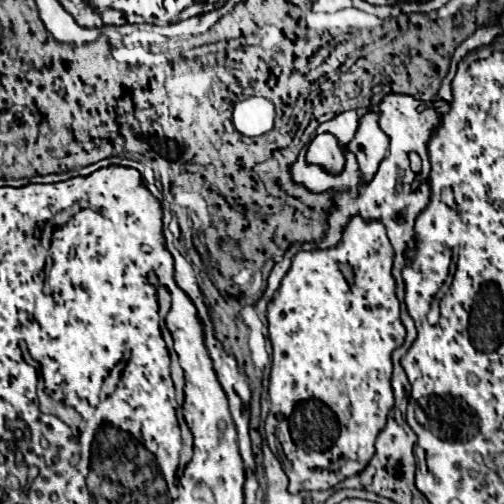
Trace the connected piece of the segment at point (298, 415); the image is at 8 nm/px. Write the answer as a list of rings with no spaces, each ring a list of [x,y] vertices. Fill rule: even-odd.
[[[352,216],[342,232],[342,240],[338,246],[326,250],[300,250],[292,258],[290,270],[284,274],[276,296],[268,302],[268,328],[270,328],[270,342],[272,342],[272,372],[270,372],[270,414],[266,418],[266,440],[272,446],[276,458],[282,462],[286,476],[290,478],[290,492],[302,490],[328,490],[334,488],[348,476],[354,476],[366,468],[370,458],[374,456],[374,442],[378,432],[386,424],[386,416],[394,406],[394,392],[390,386],[392,376],[392,352],[404,342],[404,326],[400,322],[400,308],[398,298],[394,294],[396,282],[392,276],[392,260],[394,250],[386,236],[386,228],[380,220],[364,220],[360,216]]]

